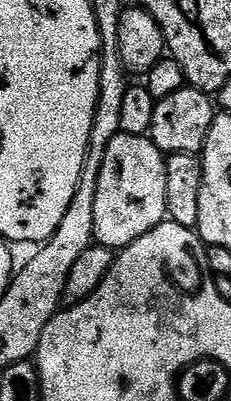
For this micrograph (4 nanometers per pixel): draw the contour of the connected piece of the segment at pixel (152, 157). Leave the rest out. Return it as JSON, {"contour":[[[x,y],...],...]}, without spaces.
{"contour":[[[116,133],[105,151],[103,166],[97,179],[97,191],[93,203],[93,227],[95,241],[112,251],[128,249],[134,241],[156,229],[162,221],[168,220],[165,203],[165,154],[151,142],[150,136],[138,137]]]}

